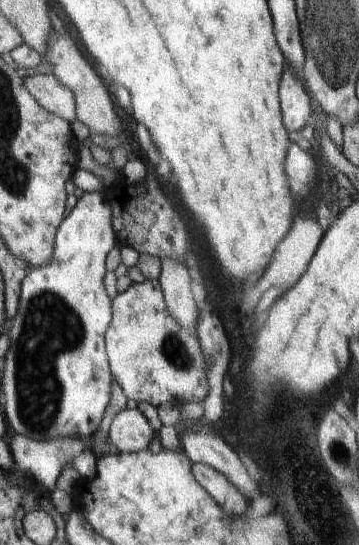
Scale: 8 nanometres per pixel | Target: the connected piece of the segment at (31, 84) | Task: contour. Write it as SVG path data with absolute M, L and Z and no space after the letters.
M36 75L23 78L27 91L38 100L43 109L72 123L77 120L75 114L75 97L73 93L57 81L55 75Z

